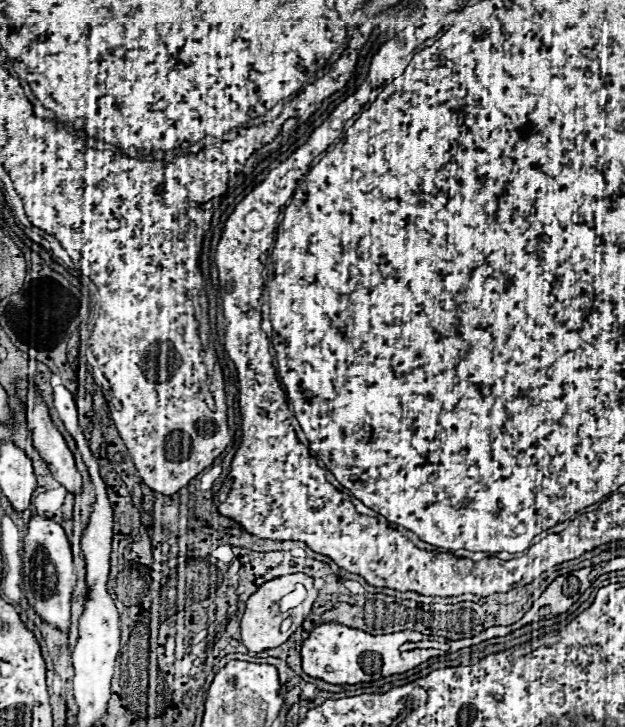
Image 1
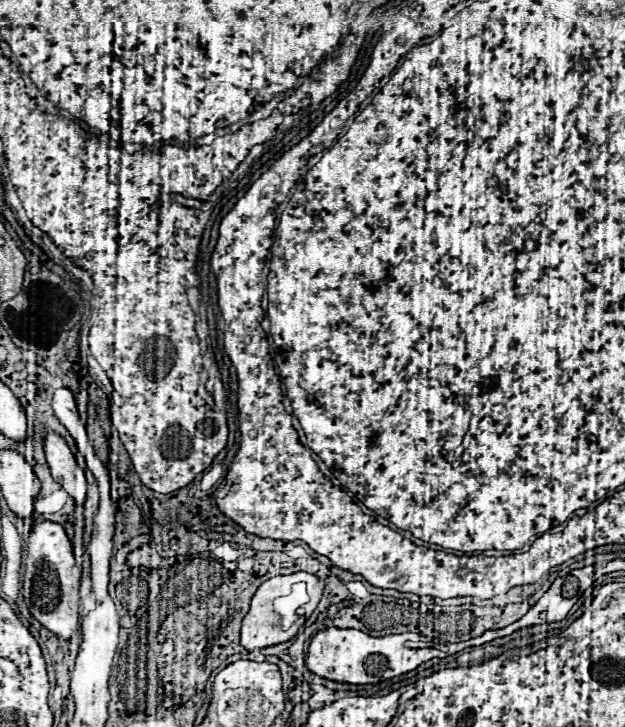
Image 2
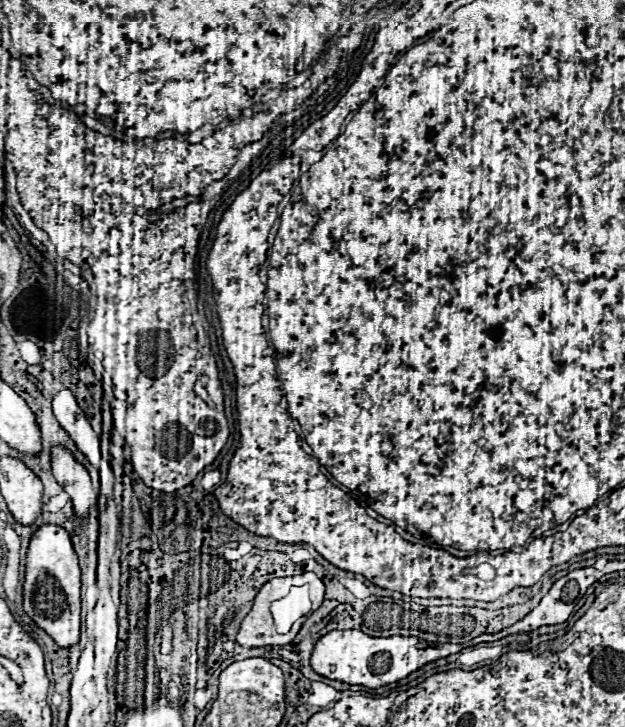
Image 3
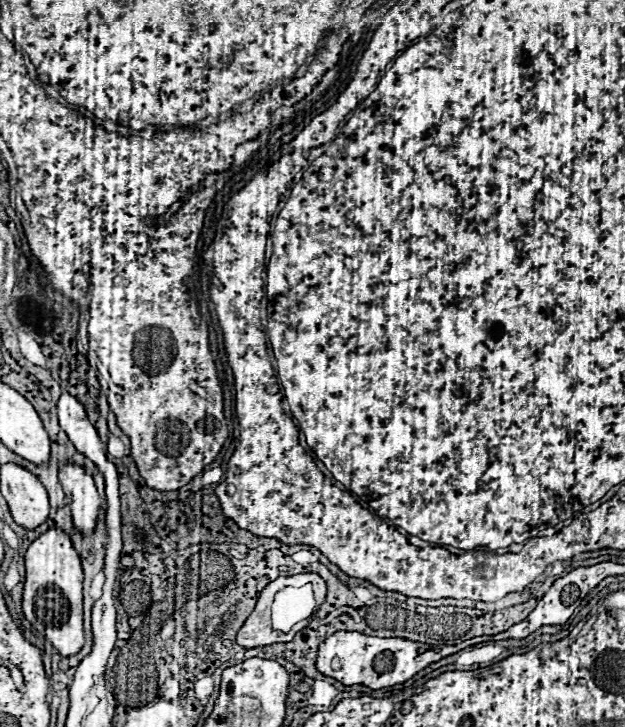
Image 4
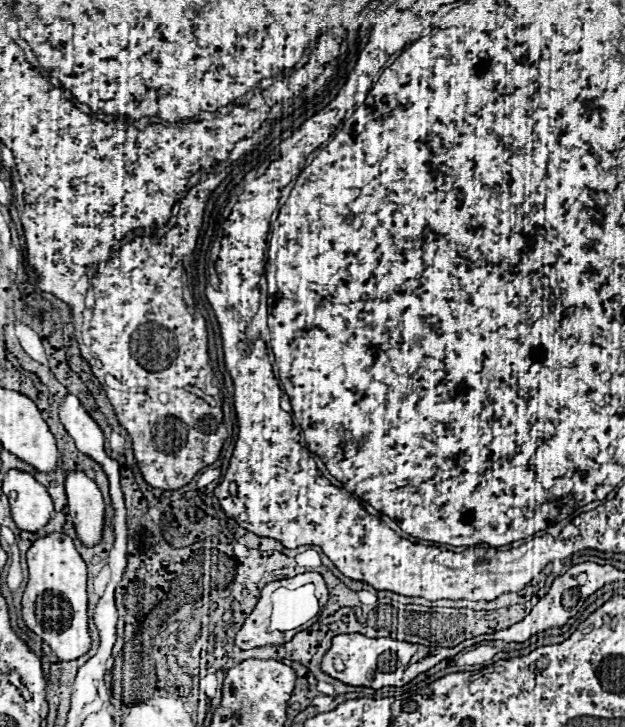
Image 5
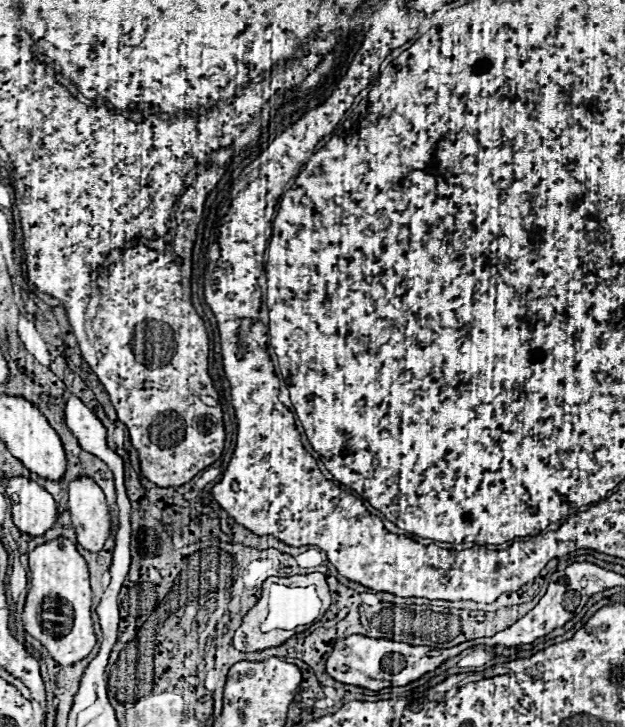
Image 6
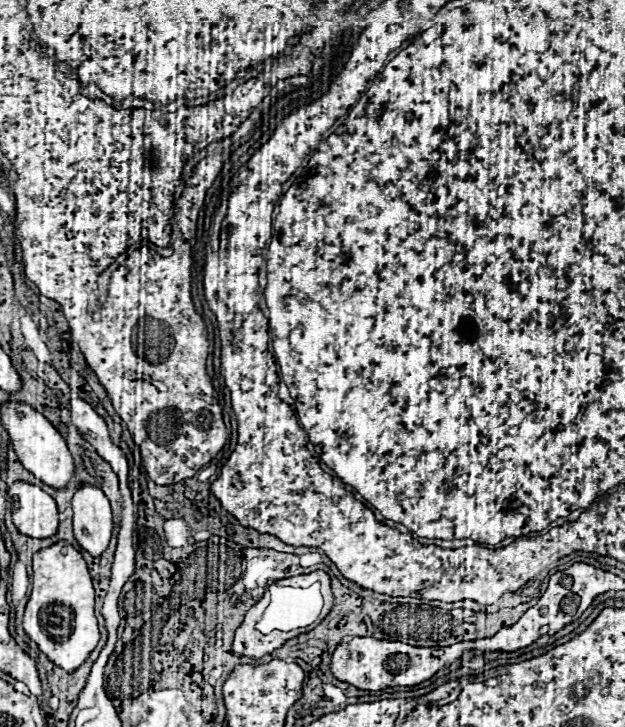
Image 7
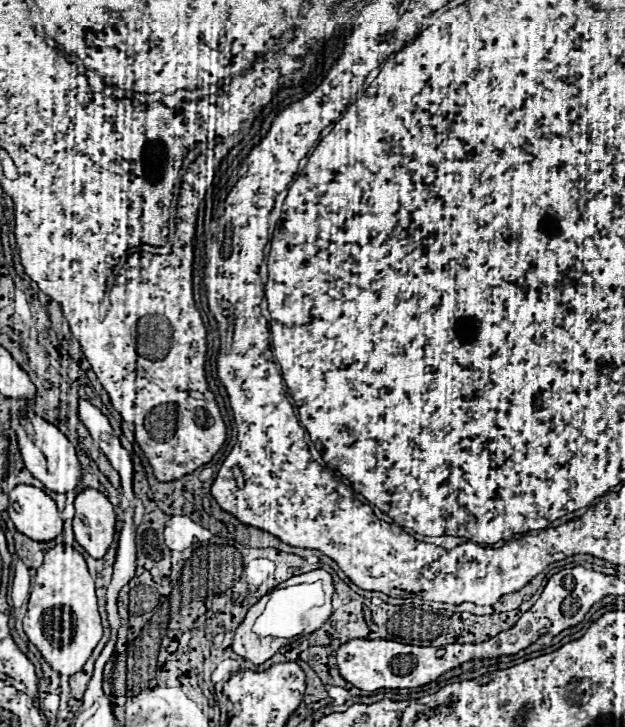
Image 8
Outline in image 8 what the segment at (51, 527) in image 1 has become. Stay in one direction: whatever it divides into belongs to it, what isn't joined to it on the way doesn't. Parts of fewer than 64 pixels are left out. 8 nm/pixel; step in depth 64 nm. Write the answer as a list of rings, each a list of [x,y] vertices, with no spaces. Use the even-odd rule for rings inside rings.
[[[56,544],[44,552],[44,562],[36,570],[32,584],[28,612],[24,616],[24,632],[42,652],[44,660],[64,676],[80,672],[102,638],[94,580],[86,568],[84,556],[72,546]]]

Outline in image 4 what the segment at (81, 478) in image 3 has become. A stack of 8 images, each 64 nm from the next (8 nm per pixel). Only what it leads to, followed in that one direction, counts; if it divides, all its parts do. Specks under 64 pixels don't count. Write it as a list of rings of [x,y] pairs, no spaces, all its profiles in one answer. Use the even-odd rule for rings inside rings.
[[[66,462],[58,468],[58,480],[70,500],[68,504],[72,508],[74,526],[82,534],[90,534],[96,526],[96,518],[100,512],[100,496],[92,476],[88,476],[82,466]]]

